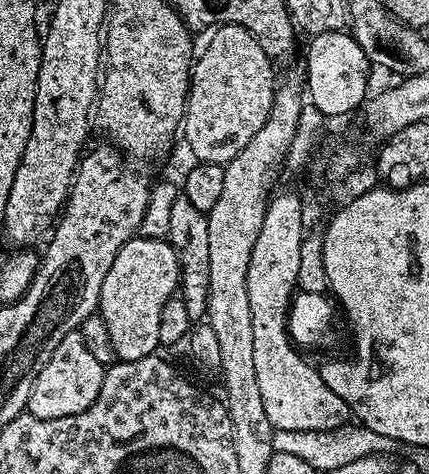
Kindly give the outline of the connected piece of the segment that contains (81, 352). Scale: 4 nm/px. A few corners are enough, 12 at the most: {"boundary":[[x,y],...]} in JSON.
{"boundary":[[72,332],[32,383],[36,419],[84,411],[103,365]]}

